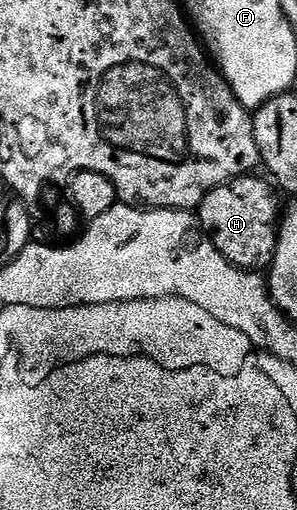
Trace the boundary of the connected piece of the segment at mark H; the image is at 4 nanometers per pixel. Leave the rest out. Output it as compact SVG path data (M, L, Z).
M253 173L241 175L205 192L199 204L199 223L228 263L243 271L257 273L268 268L277 252L279 211L277 215L277 199L273 196L270 180L256 179L255 176Z

